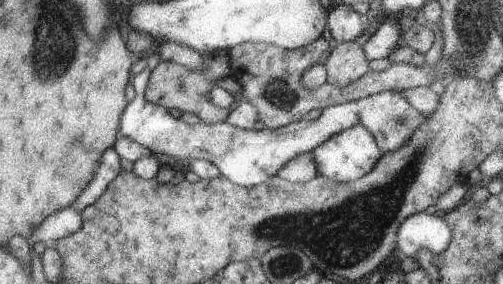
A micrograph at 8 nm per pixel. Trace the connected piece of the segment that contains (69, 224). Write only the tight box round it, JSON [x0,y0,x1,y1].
[29,206,82,246]

